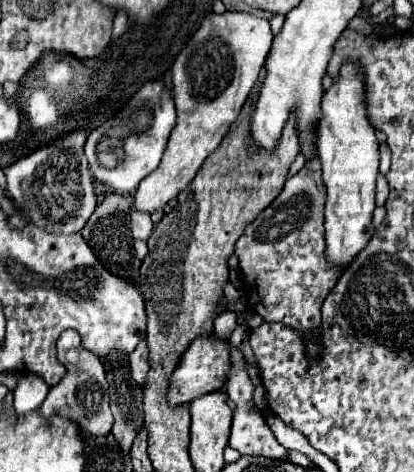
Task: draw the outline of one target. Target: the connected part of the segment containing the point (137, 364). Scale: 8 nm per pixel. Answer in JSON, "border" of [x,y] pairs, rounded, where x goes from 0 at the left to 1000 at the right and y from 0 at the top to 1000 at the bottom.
{"border":[[[341,722],[336,739],[326,739],[326,748],[312,752],[312,769],[316,769],[316,803],[341,824],[350,824],[350,799],[360,790],[360,739],[350,722]]]}

